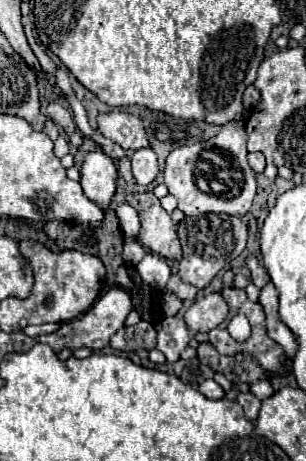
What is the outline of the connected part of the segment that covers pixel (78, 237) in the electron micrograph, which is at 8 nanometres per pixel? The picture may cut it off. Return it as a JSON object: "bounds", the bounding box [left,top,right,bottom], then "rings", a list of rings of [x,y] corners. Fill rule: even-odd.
{"bounds":[44,208,136,294],"rings":[[[106,208],[104,210],[104,220],[100,226],[82,226],[82,224],[68,224],[68,222],[48,222],[44,226],[44,232],[58,244],[60,250],[66,250],[66,248],[74,248],[74,250],[80,250],[80,252],[86,252],[86,254],[94,254],[98,256],[104,266],[106,266],[106,272],[108,272],[108,284],[110,286],[116,286],[112,284],[112,274],[120,274],[121,287],[128,290],[131,294],[136,293],[136,287],[126,270],[126,264],[122,260],[122,244],[124,244],[124,236],[120,232],[120,226],[118,226],[118,218],[116,218],[116,212],[114,208]],[[116,270],[116,272],[112,272]]]}

